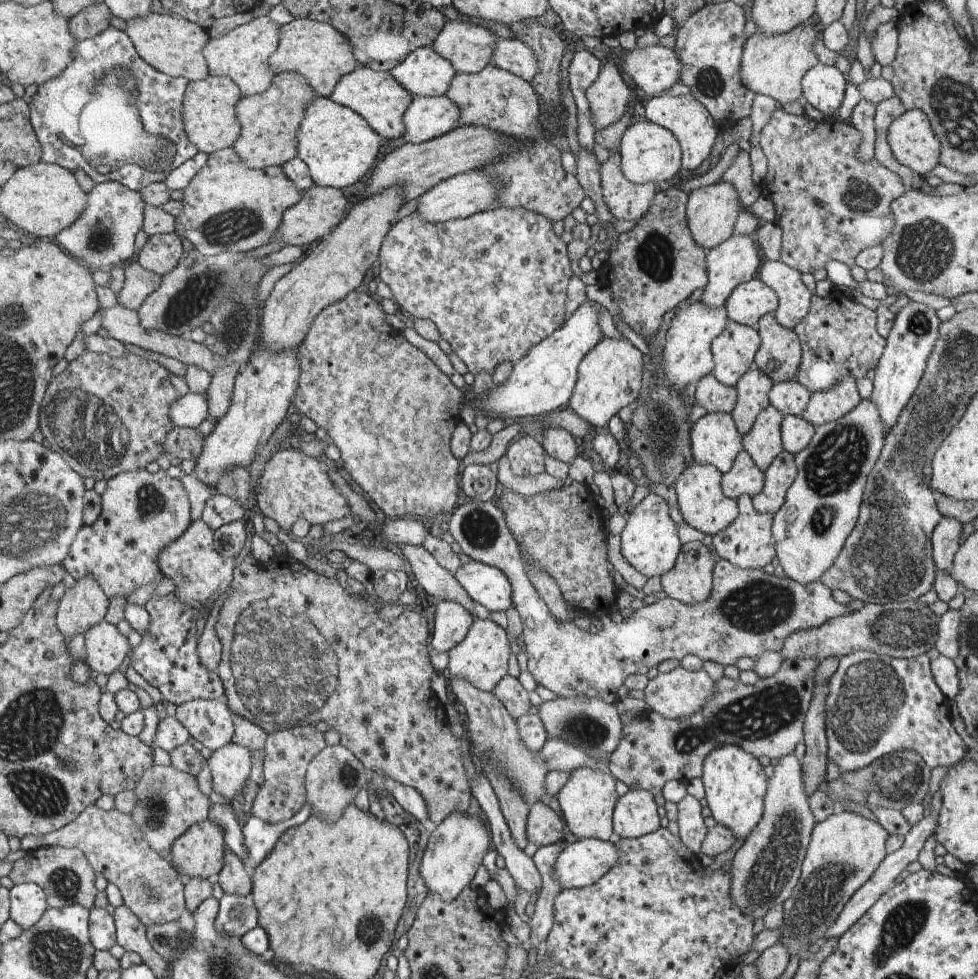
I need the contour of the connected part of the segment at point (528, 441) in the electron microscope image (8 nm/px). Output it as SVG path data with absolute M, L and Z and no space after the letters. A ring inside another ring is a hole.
M523 434L507 445L503 460L514 475L535 476L544 471L543 453L544 448L539 442Z

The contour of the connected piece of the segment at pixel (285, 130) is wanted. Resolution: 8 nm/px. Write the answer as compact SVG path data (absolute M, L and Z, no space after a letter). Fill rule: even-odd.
M299 73L275 74L270 85L258 95L242 96L234 106L241 132L231 148L251 169L282 166L297 154L297 132L305 116L306 106L317 97L310 83Z

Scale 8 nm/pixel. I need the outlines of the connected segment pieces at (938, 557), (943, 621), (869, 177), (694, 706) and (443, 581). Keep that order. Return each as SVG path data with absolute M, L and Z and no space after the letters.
M941 517L931 533L932 561L935 570L949 574L955 551L959 548L961 525L955 519Z
M947 609L938 620L934 648L941 656L953 660L958 653L958 628L961 622L959 609Z
M775 109L770 119L767 121L767 124L761 129L758 145L767 160L766 173L760 185L761 196L767 197L772 202L774 206L774 222L779 226L782 232L778 259L787 264L787 266L798 270L801 274L811 274L815 272L815 270L819 270L819 268L824 268L829 261L837 261L848 267L853 266L855 257L859 252L863 249L880 245L883 240L889 236L892 231L892 226L894 225L894 216L890 209L890 202L895 200L899 195L902 195L905 192L905 187L903 186L903 180L901 180L901 178L894 172L881 166L874 158L867 162L861 162L856 157L856 152L859 143L862 141L862 136L861 133L855 130L849 123L843 124L843 121L838 121L837 119L831 122L827 119L814 121L805 117L804 114L794 116L786 114L783 110Z
M681 666L667 672L657 673L655 678L649 679L643 691L643 702L647 709L660 714L666 719L678 719L691 717L709 700L714 691L717 681L714 681L703 668L698 671L688 671Z
M400 544L394 550L407 559L413 578L427 594L438 600L455 601L476 618L471 604L473 600L457 582L455 575L439 566L425 548L421 545Z

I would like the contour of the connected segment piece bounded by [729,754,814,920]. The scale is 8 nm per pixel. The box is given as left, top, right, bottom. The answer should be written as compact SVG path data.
M791 754L782 756L779 759L779 762L774 766L773 775L766 780L766 793L764 794L763 799L763 814L759 819L759 822L754 826L754 829L744 838L741 846L736 850L730 862L730 902L742 910L743 916L748 915L752 920L757 920L757 918L763 918L767 910L771 910L773 906L781 904L786 898L789 898L789 895L793 892L794 886L797 884L799 875L800 875L800 864L803 860L807 843L810 839L810 832L814 828L813 818L809 807L807 805L808 796L802 785L801 771L800 771L800 761Z

